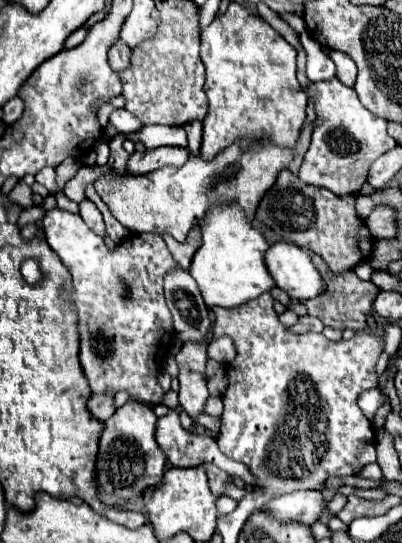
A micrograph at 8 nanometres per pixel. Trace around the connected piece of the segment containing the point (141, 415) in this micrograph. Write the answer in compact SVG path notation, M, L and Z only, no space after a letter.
M128 400L114 412L114 416L104 422L106 428L100 436L100 452L96 460L96 482L100 492L116 494L124 500L130 500L148 486L154 486L162 480L166 458L154 440L156 420L158 418L148 404Z

